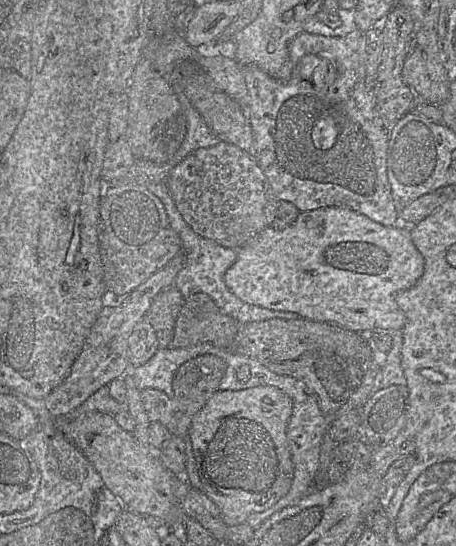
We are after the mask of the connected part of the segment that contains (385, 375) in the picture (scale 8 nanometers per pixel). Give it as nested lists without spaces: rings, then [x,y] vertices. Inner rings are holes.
[[[391,330],[388,333],[392,337],[392,346],[386,355],[384,364],[379,368],[378,386],[376,389],[406,384],[406,378],[401,366],[402,331]]]

